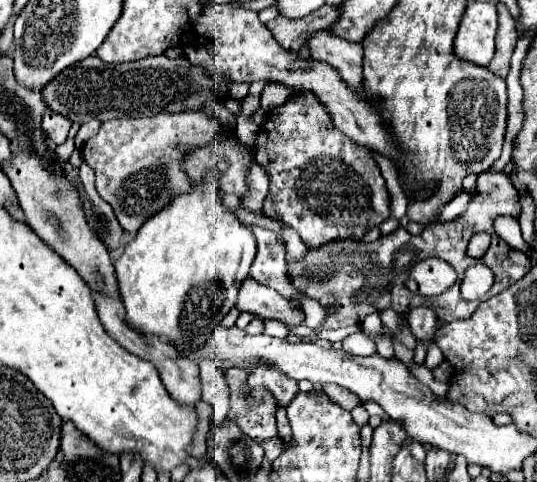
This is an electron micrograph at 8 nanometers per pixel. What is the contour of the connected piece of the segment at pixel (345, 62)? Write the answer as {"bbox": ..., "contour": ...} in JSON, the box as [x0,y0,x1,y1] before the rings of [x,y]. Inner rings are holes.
{"bbox":[306,30,382,110],"contour":[[[318,30],[306,40],[310,56],[334,66],[346,86],[370,108],[380,110],[382,98],[364,90],[362,78],[362,46],[336,36],[332,30]]]}

